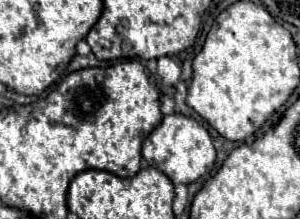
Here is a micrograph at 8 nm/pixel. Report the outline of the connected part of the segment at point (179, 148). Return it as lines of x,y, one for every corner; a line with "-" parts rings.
170,113
170,115
164,115
160,125
144,139
142,157
148,161
150,167
156,167
164,175
168,175
172,183
188,185
204,177
206,173
210,173
210,169
216,163
216,149
212,145
208,131
200,121
180,113

